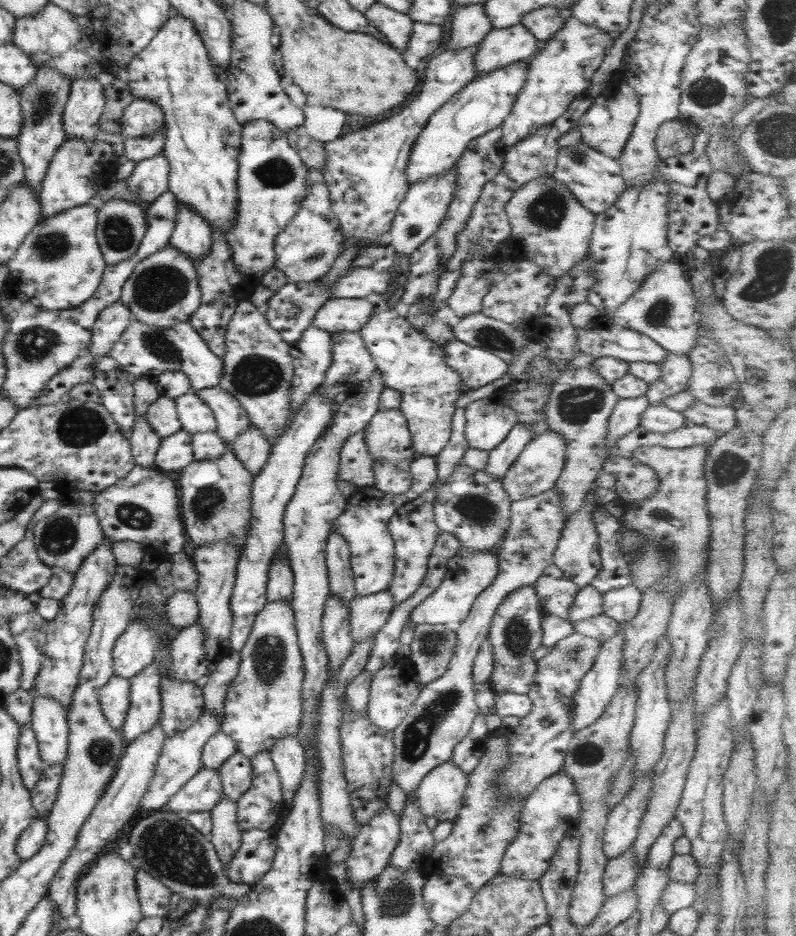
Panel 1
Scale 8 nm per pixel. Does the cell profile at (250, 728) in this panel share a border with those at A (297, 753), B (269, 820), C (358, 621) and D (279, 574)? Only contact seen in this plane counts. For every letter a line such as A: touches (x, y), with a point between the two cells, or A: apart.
A: touches (279, 738)
B: touches (257, 752)
C: apart
D: touches (278, 601)

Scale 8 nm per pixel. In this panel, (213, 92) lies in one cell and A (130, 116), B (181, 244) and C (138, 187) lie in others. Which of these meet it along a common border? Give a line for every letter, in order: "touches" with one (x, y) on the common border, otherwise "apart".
A: touches (153, 104)
B: touches (195, 213)
C: touches (167, 170)

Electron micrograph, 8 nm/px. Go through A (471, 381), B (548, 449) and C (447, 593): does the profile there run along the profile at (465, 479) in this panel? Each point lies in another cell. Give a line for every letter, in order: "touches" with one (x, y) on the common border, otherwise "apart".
A: apart
B: touches (504, 491)
C: touches (477, 549)

